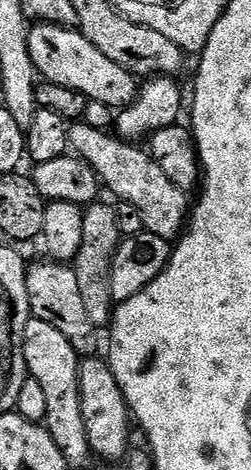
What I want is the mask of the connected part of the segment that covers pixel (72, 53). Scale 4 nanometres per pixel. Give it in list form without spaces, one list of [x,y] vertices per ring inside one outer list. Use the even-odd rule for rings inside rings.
[[[35,23],[30,29],[28,50],[34,63],[35,73],[58,88],[79,92],[87,101],[103,104],[111,110],[122,110],[134,103],[140,91],[139,77],[124,66],[116,66],[112,58],[104,58],[84,34],[72,28],[61,28],[55,24]]]

